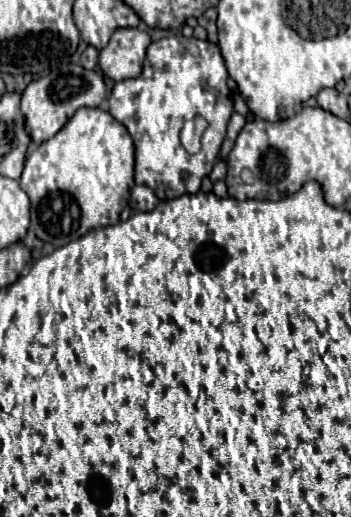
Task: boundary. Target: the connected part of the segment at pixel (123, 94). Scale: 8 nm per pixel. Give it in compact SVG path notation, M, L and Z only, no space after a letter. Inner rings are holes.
M174 35L150 45L140 77L124 79L114 85L108 97L110 113L134 139L136 185L150 187L160 201L192 191L196 193L200 189L200 181L212 171L218 159L220 145L226 137L226 125L232 115L226 79L228 73L218 45L196 37ZM194 115L202 115L208 121L200 155L188 155L180 143L180 129L184 121L194 119Z

